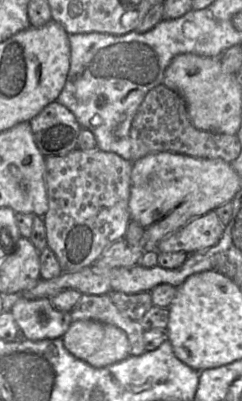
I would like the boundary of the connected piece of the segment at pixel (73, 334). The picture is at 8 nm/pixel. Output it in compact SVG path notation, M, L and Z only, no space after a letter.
M95 320L72 322L62 338L71 354L93 367L105 367L130 355L126 333L117 326Z

